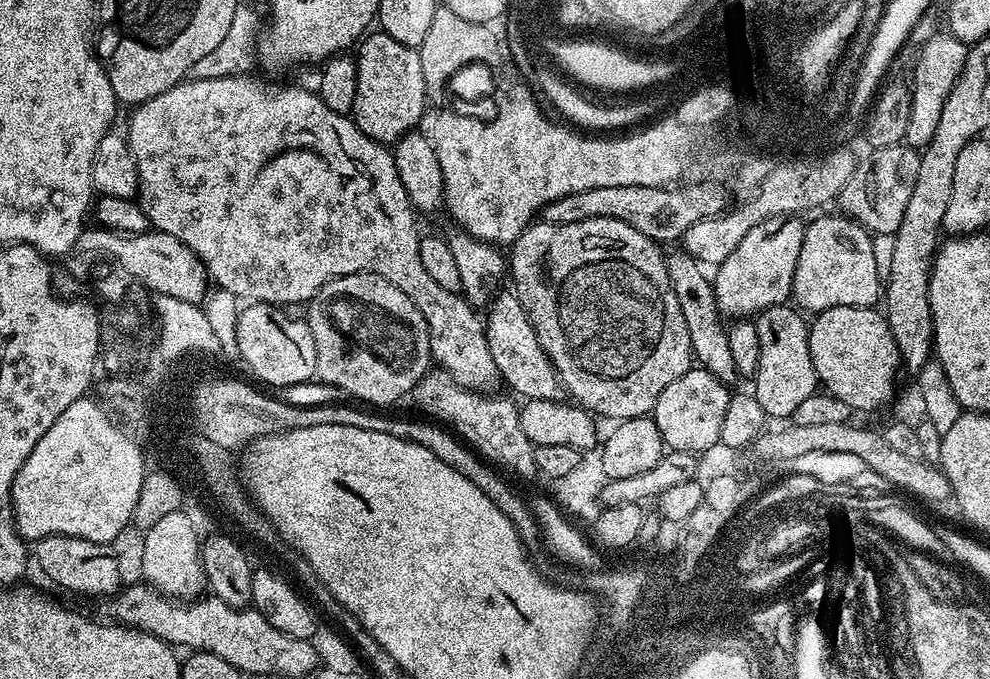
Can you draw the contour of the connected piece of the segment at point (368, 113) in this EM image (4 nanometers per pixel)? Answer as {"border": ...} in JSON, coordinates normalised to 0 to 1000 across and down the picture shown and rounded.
{"border":[[[376,44],[371,49],[363,60],[362,72],[364,71],[364,78],[359,78],[358,87],[360,90],[360,102],[362,103],[362,133],[358,137],[358,156],[355,162],[355,172],[359,177],[362,191],[366,191],[366,197],[370,197],[375,206],[382,206],[385,212],[389,215],[399,214],[401,206],[404,206],[411,194],[417,193],[421,187],[420,183],[428,171],[428,153],[433,152],[432,134],[430,133],[430,121],[426,112],[426,85],[424,84],[423,75],[414,68],[406,68],[406,62],[398,62],[398,56],[394,56],[394,50],[385,47],[383,44]]]}

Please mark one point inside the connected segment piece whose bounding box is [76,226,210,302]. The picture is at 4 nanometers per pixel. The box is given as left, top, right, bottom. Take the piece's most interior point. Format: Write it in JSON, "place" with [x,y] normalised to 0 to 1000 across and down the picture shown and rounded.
{"place":[170,390]}

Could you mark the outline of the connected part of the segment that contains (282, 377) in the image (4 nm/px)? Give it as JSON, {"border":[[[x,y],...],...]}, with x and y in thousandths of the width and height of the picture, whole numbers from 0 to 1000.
{"border":[[[251,445],[241,455],[239,504],[245,541],[255,546],[264,567],[295,571],[319,554],[319,511],[306,470],[290,465],[286,452],[278,448]]]}

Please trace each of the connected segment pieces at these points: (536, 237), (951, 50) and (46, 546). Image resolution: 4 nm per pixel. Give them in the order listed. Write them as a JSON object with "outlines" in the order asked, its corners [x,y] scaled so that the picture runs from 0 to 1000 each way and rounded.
{"outlines":[[[[618,320],[575,330],[538,327],[515,362],[516,423],[565,551],[571,579],[587,601],[617,622],[656,611],[665,580],[701,536],[693,468],[674,406],[672,373],[667,368],[668,361],[653,345]]],[[[951,44],[946,53],[941,53],[929,71],[925,82],[925,96],[921,100],[921,121],[919,131],[921,155],[919,156],[919,177],[915,190],[914,208],[919,218],[932,221],[937,216],[939,203],[943,203],[947,174],[952,168],[952,156],[957,147],[960,133],[966,124],[974,85],[977,82],[979,66],[962,52],[957,44]]],[[[47,789],[34,801],[34,831],[41,837],[55,859],[61,866],[66,866],[69,872],[82,872],[85,878],[105,878],[112,879],[121,870],[123,856],[121,856],[121,825],[113,814],[113,801],[100,801],[91,798],[87,792],[75,792],[74,789]]]]}

